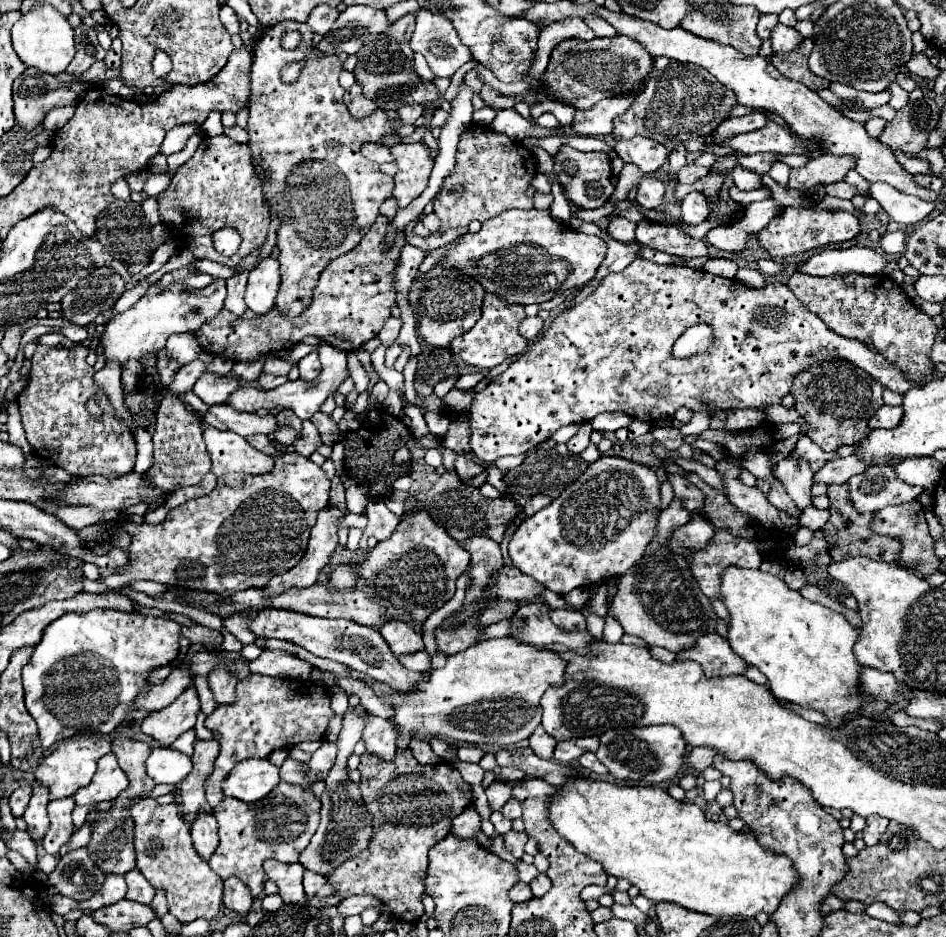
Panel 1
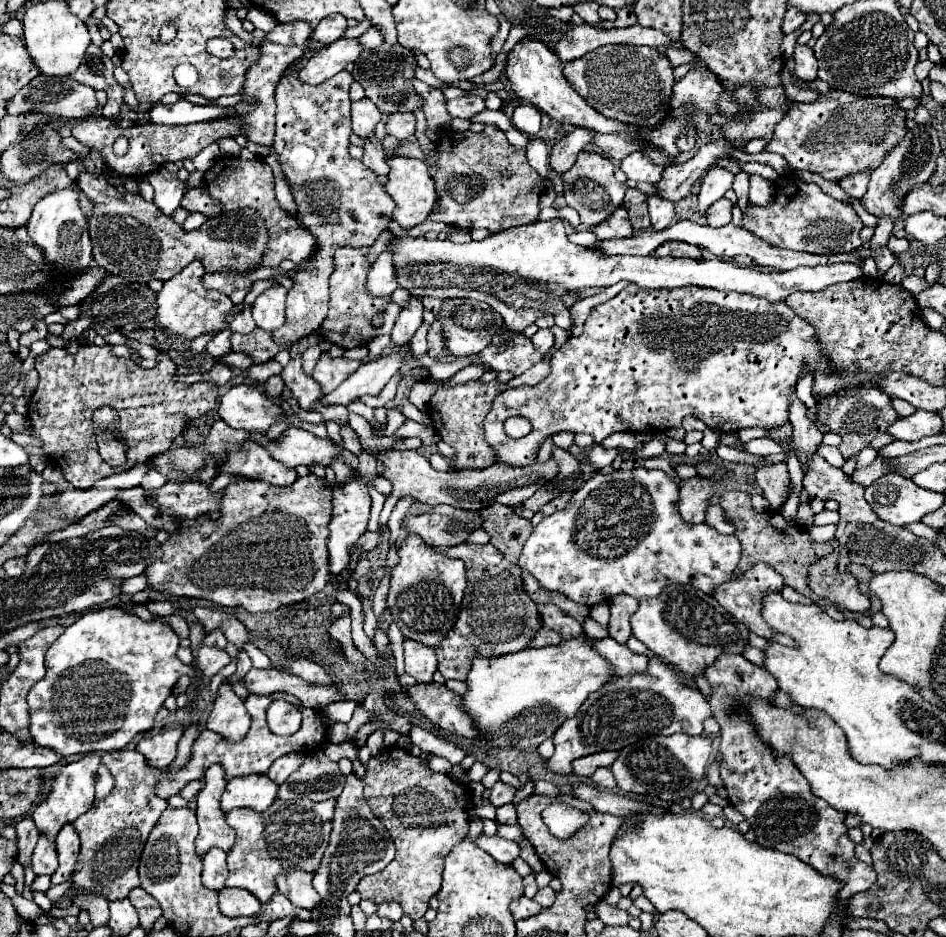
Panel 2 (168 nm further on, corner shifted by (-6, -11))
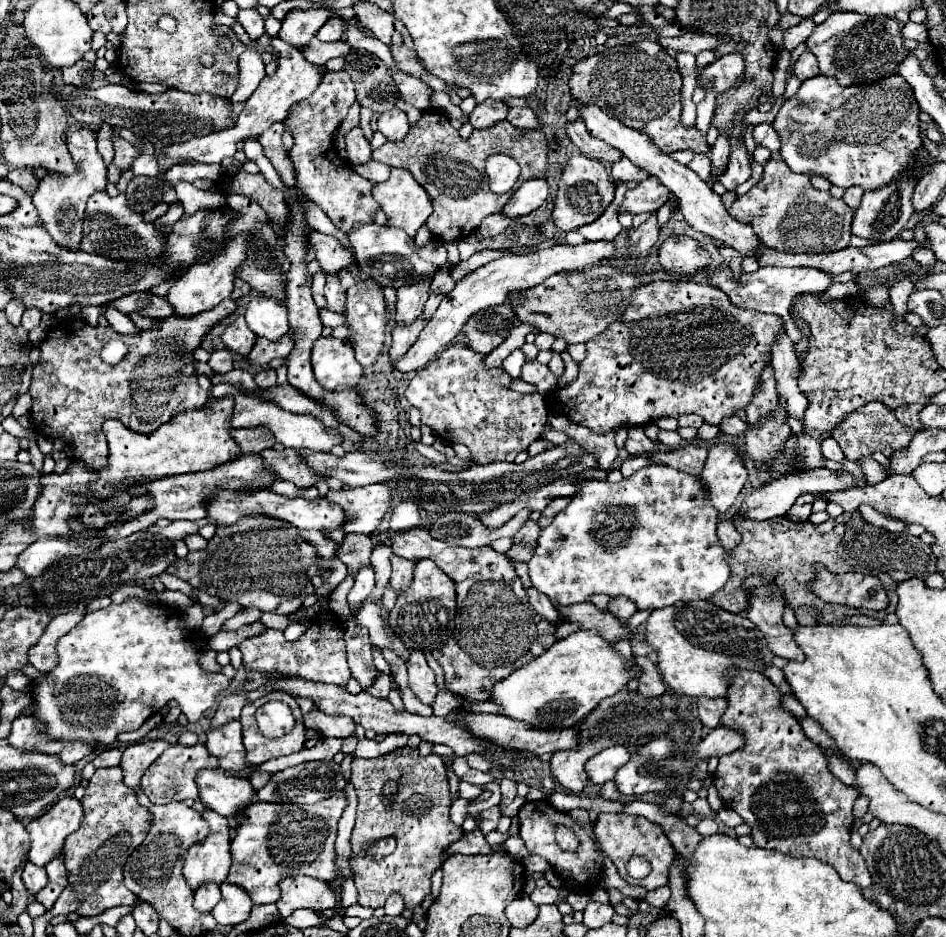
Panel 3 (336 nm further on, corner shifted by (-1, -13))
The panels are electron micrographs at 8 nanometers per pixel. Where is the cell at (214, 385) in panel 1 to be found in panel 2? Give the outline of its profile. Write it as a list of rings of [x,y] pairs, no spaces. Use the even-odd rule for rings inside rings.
[[[250,384],[232,386],[220,398],[218,414],[230,428],[256,430],[262,434],[266,434],[276,420],[284,420],[280,406]]]

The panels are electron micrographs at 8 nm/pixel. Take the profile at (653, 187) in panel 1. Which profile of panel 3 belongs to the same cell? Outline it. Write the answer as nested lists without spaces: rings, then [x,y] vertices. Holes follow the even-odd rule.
[[[649,214],[649,218],[639,226],[629,230],[629,252],[627,252],[627,268],[617,270],[609,264],[591,266],[587,270],[575,272],[575,274],[553,274],[539,286],[533,286],[527,290],[527,300],[519,308],[519,320],[525,324],[537,326],[541,332],[549,332],[553,336],[561,336],[565,342],[587,342],[595,338],[595,334],[601,334],[631,302],[631,290],[641,284],[641,280],[635,276],[635,270],[641,270],[643,260],[649,250],[659,240],[659,224],[657,214]]]

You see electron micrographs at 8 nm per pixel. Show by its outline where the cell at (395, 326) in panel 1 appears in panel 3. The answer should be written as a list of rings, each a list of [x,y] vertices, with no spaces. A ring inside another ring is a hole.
[[[417,282],[415,286],[403,286],[397,290],[397,312],[395,312],[395,322],[401,326],[413,324],[421,312],[423,304],[429,298],[429,284],[427,282]]]

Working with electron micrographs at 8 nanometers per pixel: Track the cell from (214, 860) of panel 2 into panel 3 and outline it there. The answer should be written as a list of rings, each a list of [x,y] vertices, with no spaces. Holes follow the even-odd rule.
[[[207,882],[195,890],[195,908],[201,912],[211,912],[215,904],[219,902],[219,884],[217,882]]]

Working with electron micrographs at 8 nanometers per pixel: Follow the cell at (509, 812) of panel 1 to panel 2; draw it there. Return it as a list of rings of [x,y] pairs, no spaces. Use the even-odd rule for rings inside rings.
[[[506,804],[506,806],[500,806],[496,810],[496,824],[516,824],[514,804]]]

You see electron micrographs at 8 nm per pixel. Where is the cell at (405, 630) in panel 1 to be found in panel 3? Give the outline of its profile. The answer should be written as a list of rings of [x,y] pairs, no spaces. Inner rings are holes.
[[[411,650],[407,666],[409,666],[409,688],[413,690],[413,694],[423,704],[433,704],[437,694],[437,684],[435,684],[435,674],[425,660],[425,654],[421,650]]]

